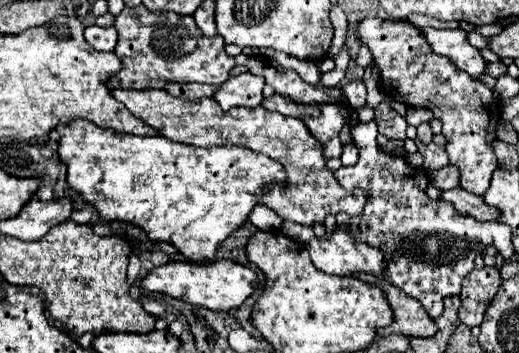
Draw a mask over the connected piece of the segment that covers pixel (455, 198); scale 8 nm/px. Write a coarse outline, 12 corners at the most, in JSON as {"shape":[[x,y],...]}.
{"shape":[[463,188],[447,190],[439,200],[479,222],[495,222],[499,210]]}

